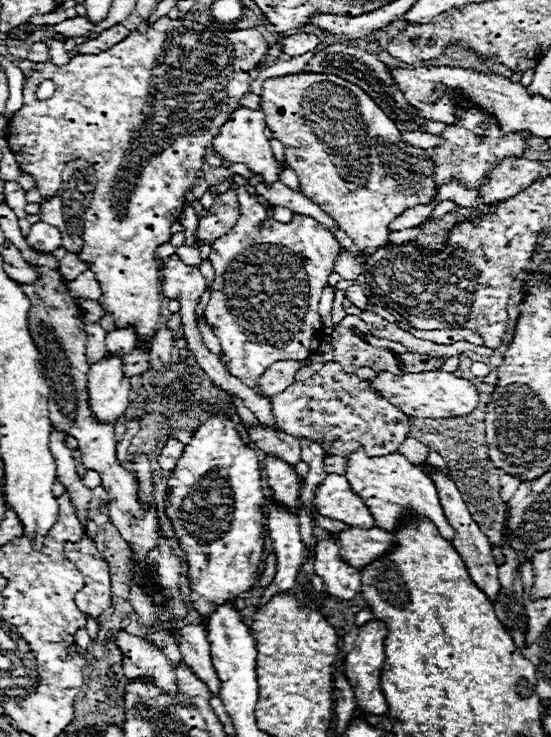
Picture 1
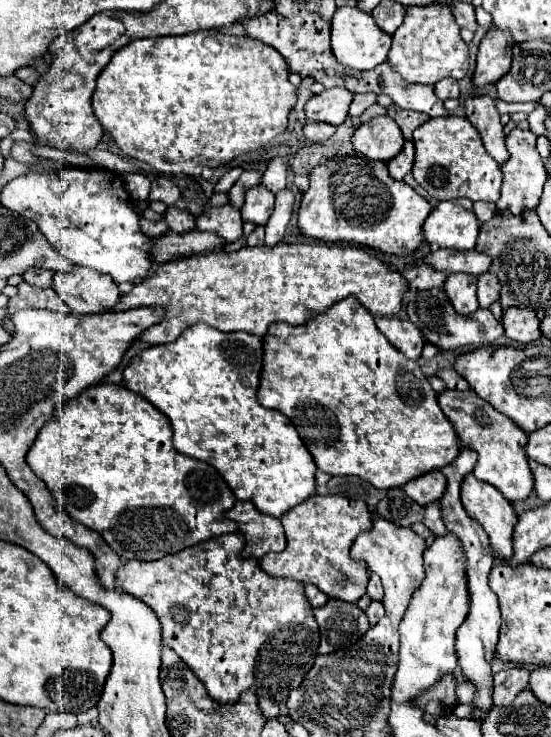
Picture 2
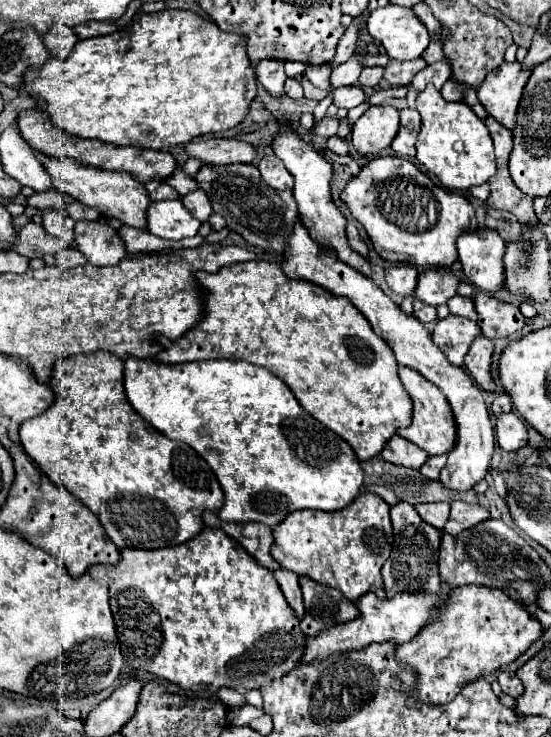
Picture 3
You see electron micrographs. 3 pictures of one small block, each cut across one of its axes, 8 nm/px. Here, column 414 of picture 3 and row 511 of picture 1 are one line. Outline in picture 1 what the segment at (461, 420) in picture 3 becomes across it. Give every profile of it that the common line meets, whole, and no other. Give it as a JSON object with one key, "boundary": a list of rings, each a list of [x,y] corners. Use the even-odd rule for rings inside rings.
{"boundary":[[[328,474],[314,496],[318,514],[340,520],[348,526],[360,526],[364,530],[376,526],[372,512],[364,500],[350,488],[348,480],[340,474]]]}

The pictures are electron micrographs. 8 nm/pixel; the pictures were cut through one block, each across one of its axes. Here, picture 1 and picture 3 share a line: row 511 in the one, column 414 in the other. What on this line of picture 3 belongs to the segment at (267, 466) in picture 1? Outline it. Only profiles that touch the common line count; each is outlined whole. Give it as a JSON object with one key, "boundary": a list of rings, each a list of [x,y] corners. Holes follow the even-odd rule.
{"boundary":[[[428,268],[418,274],[418,288],[414,290],[414,296],[430,306],[440,306],[456,294],[458,282],[460,280],[454,274]]]}

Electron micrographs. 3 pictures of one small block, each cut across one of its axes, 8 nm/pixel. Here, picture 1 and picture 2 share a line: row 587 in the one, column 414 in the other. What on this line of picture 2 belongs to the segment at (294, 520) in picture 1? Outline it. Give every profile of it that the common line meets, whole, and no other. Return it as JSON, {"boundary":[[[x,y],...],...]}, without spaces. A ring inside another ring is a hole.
{"boundary":[[[426,264],[408,268],[408,270],[402,272],[402,276],[408,282],[410,292],[422,292],[422,290],[430,290],[430,288],[440,288],[444,284],[444,280],[446,280],[444,272],[436,272]]]}

